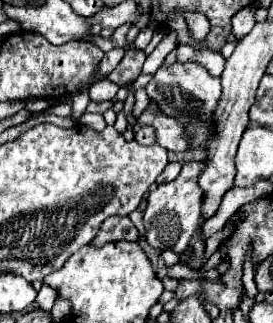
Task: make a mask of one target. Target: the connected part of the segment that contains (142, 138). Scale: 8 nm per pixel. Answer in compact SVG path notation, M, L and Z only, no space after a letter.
M140 127L136 131L136 137L134 137L140 145L154 145L154 129L152 127Z

